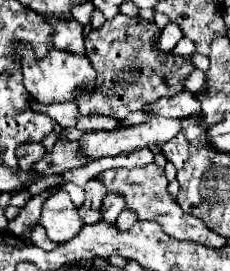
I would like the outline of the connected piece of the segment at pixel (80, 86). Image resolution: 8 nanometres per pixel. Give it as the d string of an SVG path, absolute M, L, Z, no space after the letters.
M23 48L23 84L31 98L39 104L57 104L57 102L73 102L77 94L93 94L95 88L95 70L89 64L87 56L73 56L71 52L61 52L53 48L49 56L37 60L31 48Z

